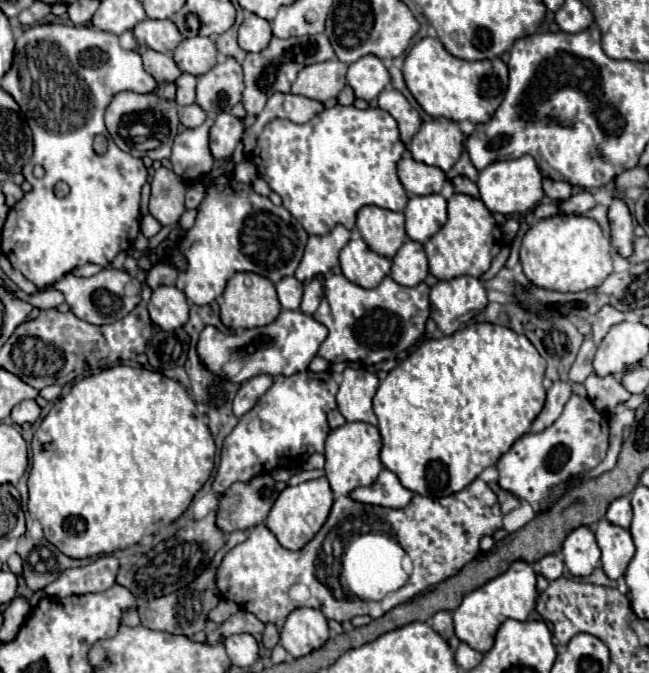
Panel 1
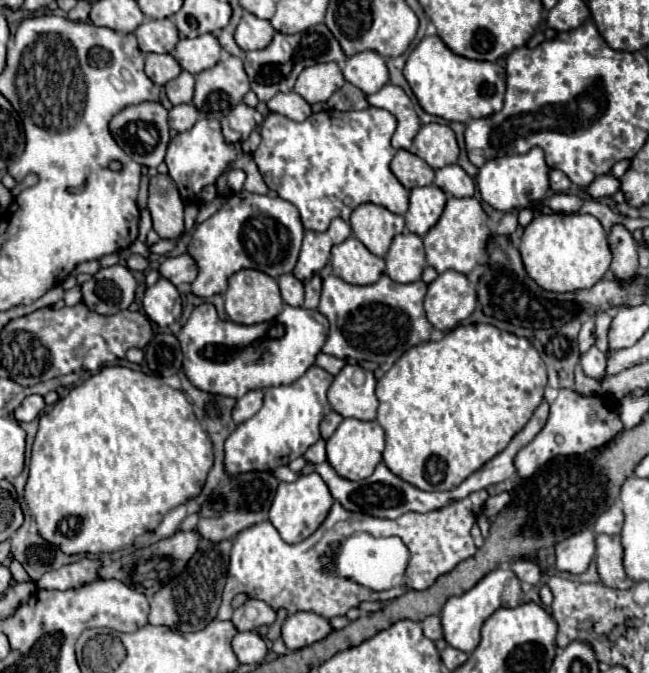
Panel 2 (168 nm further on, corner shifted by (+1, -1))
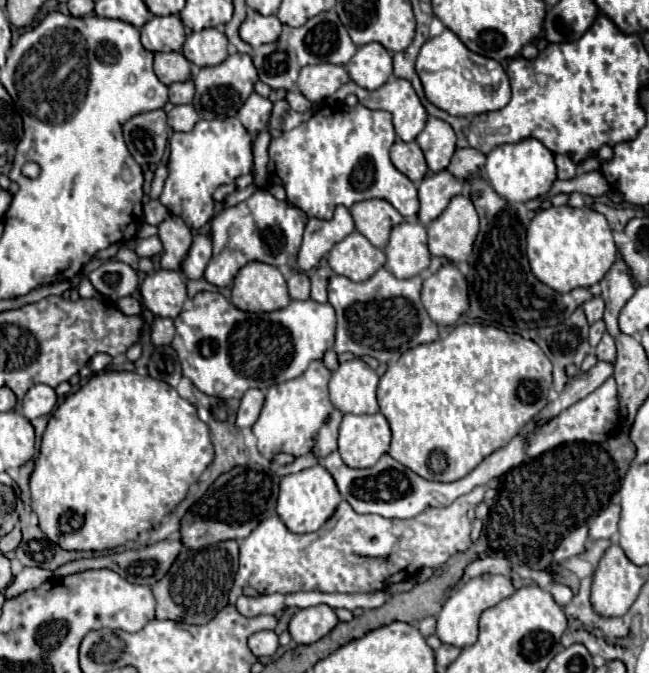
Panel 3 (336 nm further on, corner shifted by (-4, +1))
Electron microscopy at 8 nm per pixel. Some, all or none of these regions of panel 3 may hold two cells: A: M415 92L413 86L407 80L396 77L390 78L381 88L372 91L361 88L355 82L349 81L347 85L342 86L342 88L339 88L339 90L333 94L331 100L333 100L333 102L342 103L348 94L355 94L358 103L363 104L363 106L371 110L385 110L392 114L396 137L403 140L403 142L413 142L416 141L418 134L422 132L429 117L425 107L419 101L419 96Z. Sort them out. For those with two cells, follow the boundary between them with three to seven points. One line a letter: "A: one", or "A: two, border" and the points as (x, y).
A: one

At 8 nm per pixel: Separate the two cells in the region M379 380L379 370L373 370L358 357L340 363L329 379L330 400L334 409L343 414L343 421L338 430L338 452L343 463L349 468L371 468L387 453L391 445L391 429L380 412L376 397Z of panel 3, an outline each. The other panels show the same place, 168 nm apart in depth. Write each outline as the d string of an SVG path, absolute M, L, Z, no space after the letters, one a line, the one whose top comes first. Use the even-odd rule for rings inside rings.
M358 357L342 362L332 372L329 379L328 394L334 409L344 414L376 414L380 411L376 390L380 380L379 370L373 370Z
M344 414L338 430L338 452L349 468L371 468L387 453L392 433L387 419L376 414Z

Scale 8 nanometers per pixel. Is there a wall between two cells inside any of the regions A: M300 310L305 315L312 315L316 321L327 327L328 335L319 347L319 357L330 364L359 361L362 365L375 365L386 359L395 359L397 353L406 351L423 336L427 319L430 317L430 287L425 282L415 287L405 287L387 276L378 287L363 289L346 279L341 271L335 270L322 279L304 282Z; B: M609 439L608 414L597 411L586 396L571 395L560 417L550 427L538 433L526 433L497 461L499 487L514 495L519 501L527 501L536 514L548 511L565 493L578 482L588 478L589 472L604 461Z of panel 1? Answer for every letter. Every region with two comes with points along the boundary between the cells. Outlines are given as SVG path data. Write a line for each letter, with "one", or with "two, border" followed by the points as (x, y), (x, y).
A: two, border (322, 279), (323, 293), (318, 306), (312, 313), (313, 315)
B: one

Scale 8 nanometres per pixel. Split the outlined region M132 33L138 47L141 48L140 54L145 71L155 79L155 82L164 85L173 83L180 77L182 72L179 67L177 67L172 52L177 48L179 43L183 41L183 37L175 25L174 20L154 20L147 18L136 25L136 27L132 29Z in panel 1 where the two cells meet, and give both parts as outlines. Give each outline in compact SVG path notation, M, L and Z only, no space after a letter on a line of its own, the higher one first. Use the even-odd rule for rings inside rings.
M145 19L140 22L132 33L139 48L158 51L158 53L173 52L183 41L174 20Z
M144 48L141 49L140 54L145 71L147 71L158 84L173 83L182 74L173 59L172 52L158 53L158 51Z

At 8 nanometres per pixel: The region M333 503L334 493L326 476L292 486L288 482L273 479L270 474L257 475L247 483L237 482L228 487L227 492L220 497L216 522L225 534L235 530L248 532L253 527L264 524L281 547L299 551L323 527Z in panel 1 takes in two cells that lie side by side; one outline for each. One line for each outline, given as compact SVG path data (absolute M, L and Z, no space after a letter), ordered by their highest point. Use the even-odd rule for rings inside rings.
M270 474L257 475L247 483L237 482L228 487L227 492L220 497L220 504L216 509L217 527L225 534L235 530L248 530L264 524L277 497L288 487L288 482L273 479Z
M326 476L305 481L297 486L288 485L277 497L264 525L273 533L281 547L289 551L299 551L323 527L333 503L334 493Z

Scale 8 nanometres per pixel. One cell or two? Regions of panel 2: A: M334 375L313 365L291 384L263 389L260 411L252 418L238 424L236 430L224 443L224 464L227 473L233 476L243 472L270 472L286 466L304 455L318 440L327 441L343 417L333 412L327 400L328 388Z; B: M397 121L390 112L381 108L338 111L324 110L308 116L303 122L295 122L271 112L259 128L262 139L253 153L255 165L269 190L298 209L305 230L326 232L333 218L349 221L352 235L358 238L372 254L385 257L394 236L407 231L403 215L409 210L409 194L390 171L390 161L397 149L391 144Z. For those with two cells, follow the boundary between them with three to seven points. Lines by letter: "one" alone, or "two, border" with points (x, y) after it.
A: two, border (331, 410), (319, 422), (318, 428), (321, 438)
B: two, border (402, 215), (391, 211), (383, 205), (365, 202), (361, 203), (350, 214), (349, 220)

